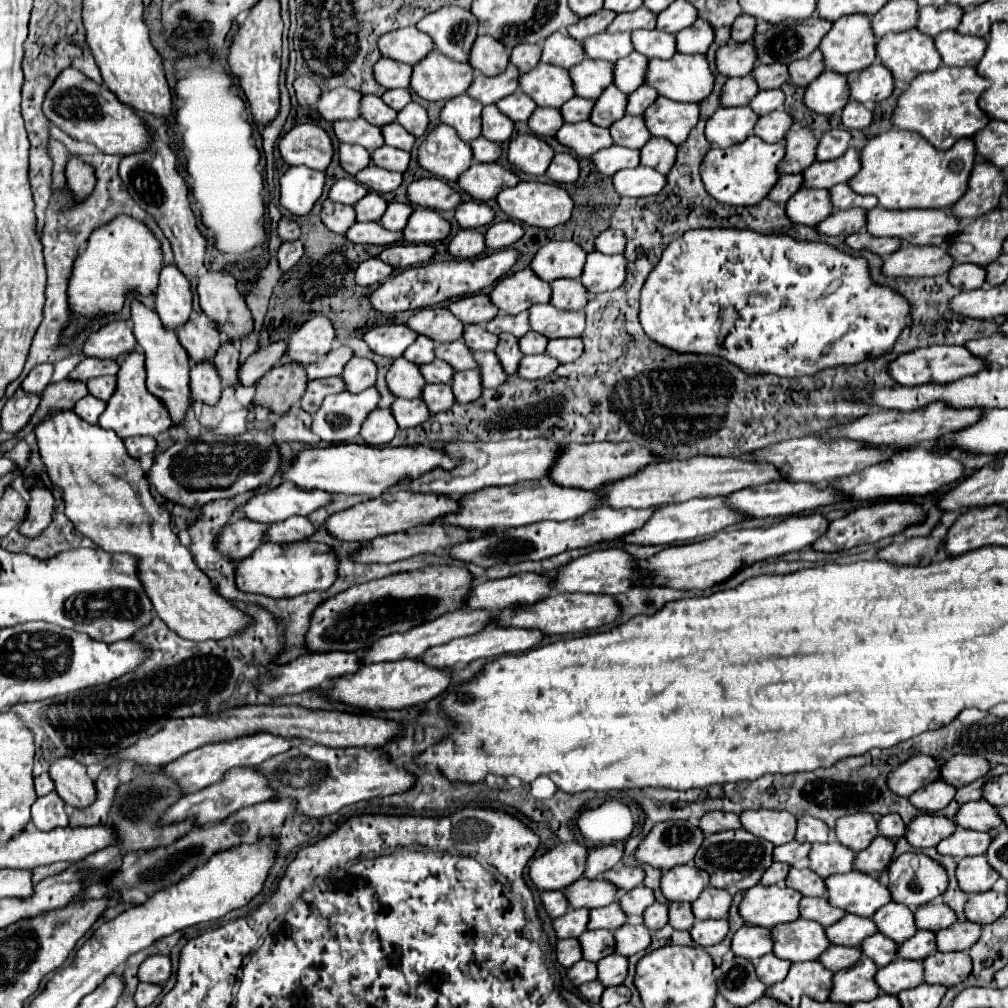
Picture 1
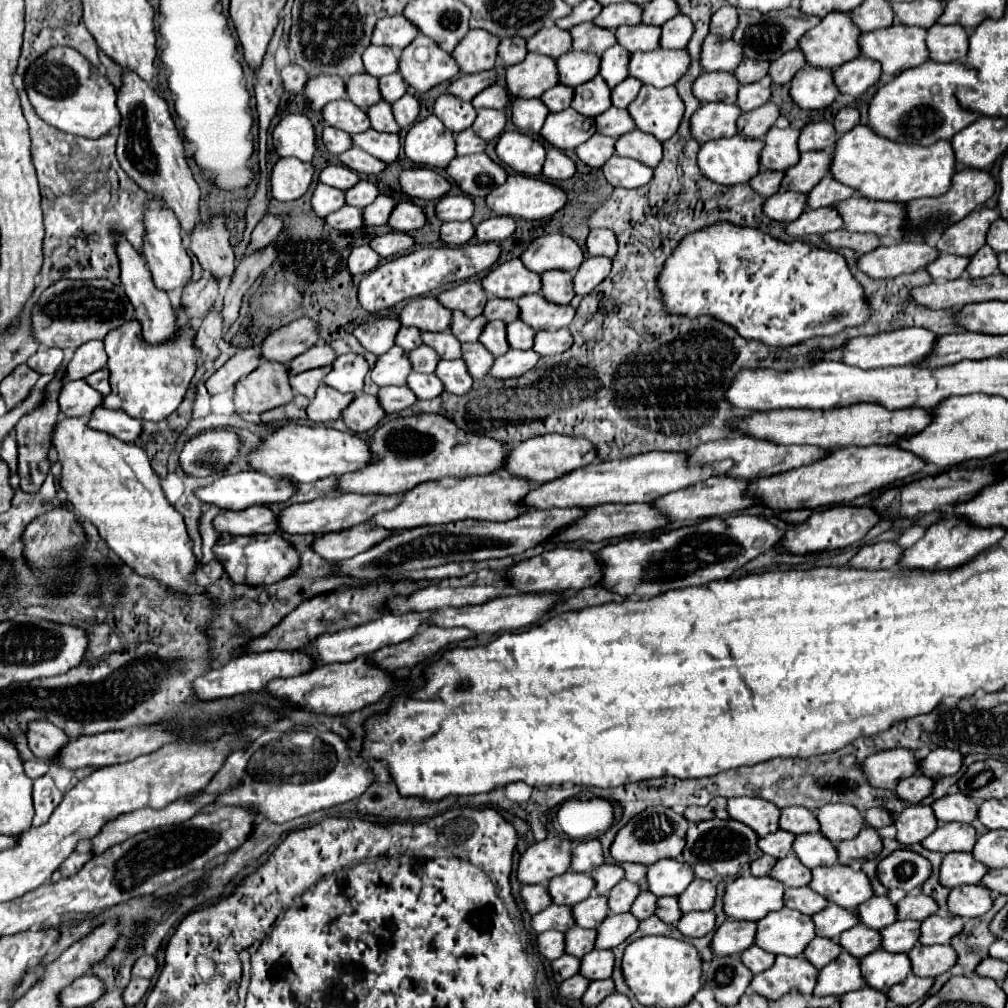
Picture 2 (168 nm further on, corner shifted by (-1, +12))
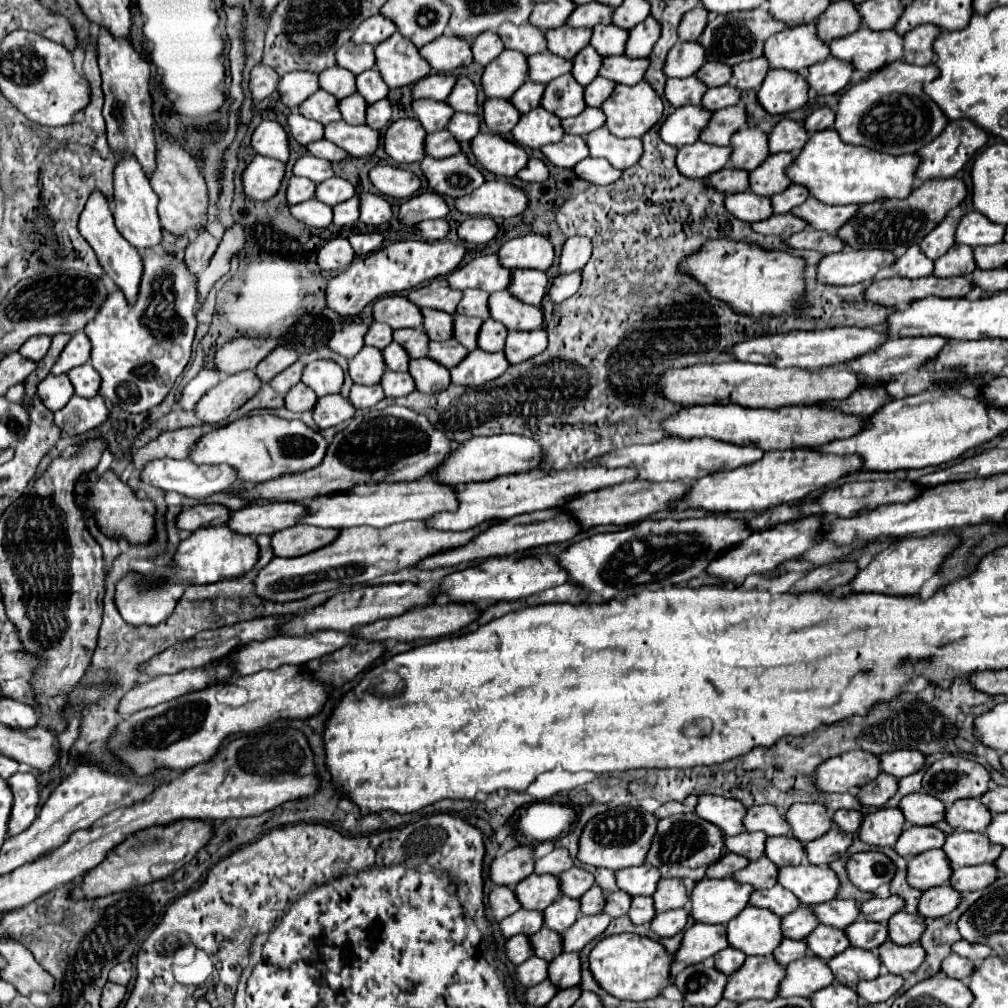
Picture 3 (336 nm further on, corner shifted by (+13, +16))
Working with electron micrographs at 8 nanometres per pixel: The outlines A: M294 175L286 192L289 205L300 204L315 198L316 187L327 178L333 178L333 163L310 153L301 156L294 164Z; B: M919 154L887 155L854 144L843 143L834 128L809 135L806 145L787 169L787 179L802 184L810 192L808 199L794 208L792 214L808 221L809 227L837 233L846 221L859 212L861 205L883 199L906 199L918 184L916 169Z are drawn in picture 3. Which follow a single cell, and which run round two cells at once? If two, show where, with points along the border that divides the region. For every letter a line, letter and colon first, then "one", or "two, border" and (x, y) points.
A: two, border (293, 176), (298, 175), (309, 178), (316, 185)
B: two, border (810, 195), (832, 205), (848, 203), (858, 203), (860, 205)

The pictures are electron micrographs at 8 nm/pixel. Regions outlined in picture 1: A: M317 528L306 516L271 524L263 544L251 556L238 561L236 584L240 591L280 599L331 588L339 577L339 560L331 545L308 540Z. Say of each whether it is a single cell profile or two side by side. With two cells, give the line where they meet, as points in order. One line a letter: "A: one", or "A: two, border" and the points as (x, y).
A: two, border (307, 539), (290, 542), (265, 540)

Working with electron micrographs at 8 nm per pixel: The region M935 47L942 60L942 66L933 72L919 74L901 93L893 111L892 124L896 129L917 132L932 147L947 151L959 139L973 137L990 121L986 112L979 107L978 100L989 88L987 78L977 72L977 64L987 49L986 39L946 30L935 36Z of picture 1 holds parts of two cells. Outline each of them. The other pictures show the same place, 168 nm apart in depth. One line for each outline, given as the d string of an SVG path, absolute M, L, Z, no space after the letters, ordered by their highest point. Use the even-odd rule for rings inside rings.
M946 30L935 36L935 47L939 52L942 65L952 67L974 66L979 64L987 49L986 39Z
M939 66L933 72L916 76L909 88L901 93L893 111L892 124L896 129L917 132L936 150L947 151L959 139L973 137L987 126L990 118L979 107L978 100L989 86L989 80L980 76L977 67Z

